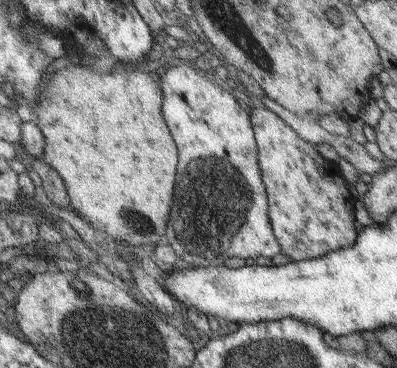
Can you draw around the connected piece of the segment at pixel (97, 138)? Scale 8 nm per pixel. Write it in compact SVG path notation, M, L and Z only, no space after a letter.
M117 61L108 75L64 67L45 88L45 99L34 106L34 119L46 139L42 160L62 178L74 212L94 229L134 246L156 244L166 237L179 166L179 148L164 120L162 84L158 77L141 71Z

